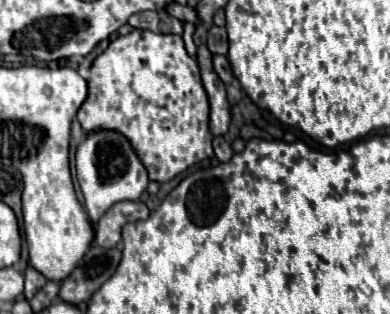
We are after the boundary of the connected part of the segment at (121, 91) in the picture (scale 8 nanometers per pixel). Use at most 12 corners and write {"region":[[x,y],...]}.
{"region":[[133,29],[95,59],[83,131],[129,139],[167,183],[213,157],[181,35]]}

